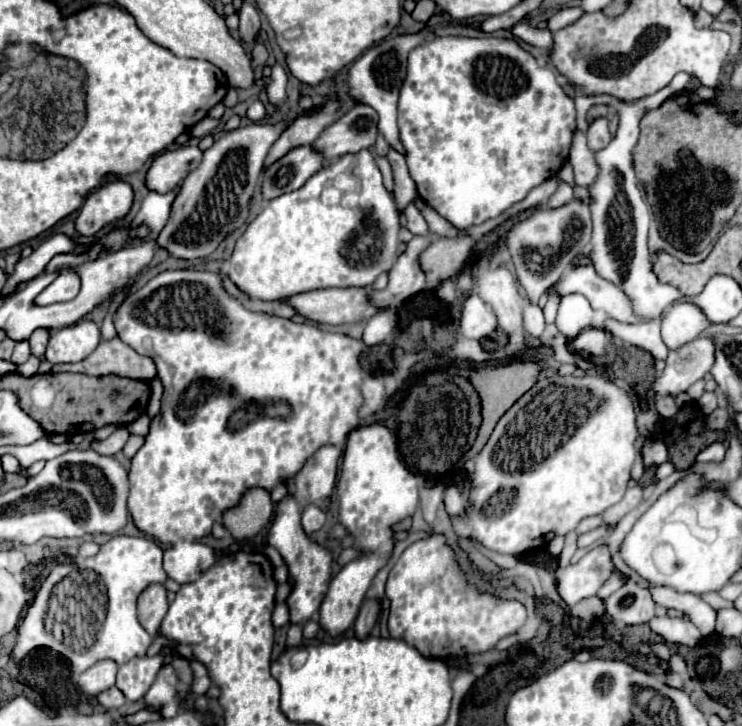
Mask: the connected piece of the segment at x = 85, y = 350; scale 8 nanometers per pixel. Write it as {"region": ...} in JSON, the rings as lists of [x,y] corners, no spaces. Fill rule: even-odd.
{"region":[[[80,320],[72,326],[54,330],[46,348],[46,360],[56,362],[80,362],[100,344],[100,326],[92,320]]]}

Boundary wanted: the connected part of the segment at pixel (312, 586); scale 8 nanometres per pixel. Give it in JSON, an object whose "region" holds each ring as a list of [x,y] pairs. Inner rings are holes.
{"region":[[[286,494],[278,504],[276,504],[276,514],[268,532],[268,544],[274,546],[286,560],[288,570],[290,570],[290,582],[294,584],[292,594],[288,596],[288,606],[290,606],[290,622],[292,624],[306,624],[306,620],[310,620],[314,616],[314,612],[318,612],[322,598],[328,590],[328,582],[330,582],[330,574],[332,574],[332,556],[326,548],[312,544],[306,538],[306,532],[302,530],[300,518],[296,516],[296,508],[290,508],[290,502],[296,504],[294,494]]]}

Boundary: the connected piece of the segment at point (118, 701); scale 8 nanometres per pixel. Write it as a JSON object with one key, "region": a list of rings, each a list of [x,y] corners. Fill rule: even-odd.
{"region":[[[110,688],[102,694],[98,694],[98,702],[106,708],[106,710],[118,710],[120,706],[126,704],[126,696],[118,690],[118,688]]]}

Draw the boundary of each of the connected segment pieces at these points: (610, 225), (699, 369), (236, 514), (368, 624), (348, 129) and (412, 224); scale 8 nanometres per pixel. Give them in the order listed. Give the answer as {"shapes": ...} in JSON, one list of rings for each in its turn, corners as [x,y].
{"shapes":[[[[672,85],[666,86],[656,94],[640,98],[634,102],[622,102],[612,96],[576,96],[576,108],[590,108],[590,104],[608,104],[618,112],[618,134],[616,138],[596,152],[596,164],[598,164],[598,178],[588,186],[590,194],[590,212],[592,212],[592,240],[588,248],[588,258],[596,270],[596,274],[618,288],[624,290],[624,294],[630,298],[636,318],[640,320],[656,320],[666,310],[668,304],[682,300],[682,292],[674,290],[674,286],[662,284],[654,274],[652,256],[648,250],[648,228],[650,228],[650,206],[644,200],[644,194],[638,186],[638,180],[634,176],[634,164],[632,164],[632,148],[638,142],[638,124],[647,110],[660,106],[673,92]]],[[[702,336],[676,350],[670,350],[666,368],[662,374],[658,374],[650,394],[656,392],[658,396],[666,396],[686,392],[696,380],[710,372],[714,360],[712,336]]],[[[250,488],[240,498],[238,506],[228,508],[222,514],[222,524],[234,538],[244,540],[258,534],[270,522],[272,514],[274,504],[270,500],[270,492],[264,488]]],[[[364,600],[356,618],[356,638],[366,638],[380,614],[380,600]]],[[[354,106],[346,110],[334,124],[330,124],[314,142],[312,148],[324,156],[324,160],[334,160],[348,152],[360,152],[372,148],[378,136],[378,114],[370,106]]],[[[410,202],[404,210],[404,216],[406,216],[406,228],[412,232],[412,234],[420,234],[420,236],[426,236],[428,234],[428,226],[426,226],[426,220],[422,218],[420,210],[416,208],[414,202]]]]}

